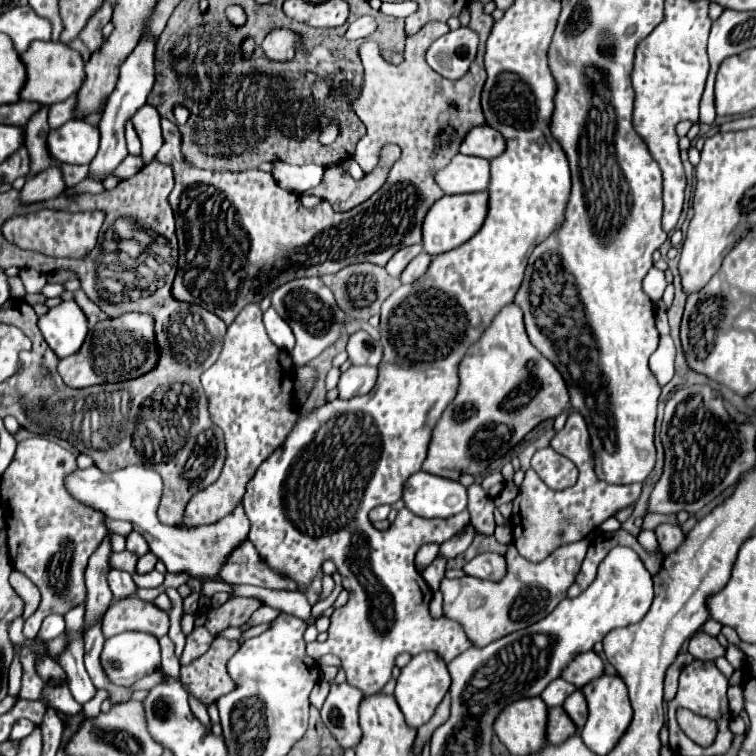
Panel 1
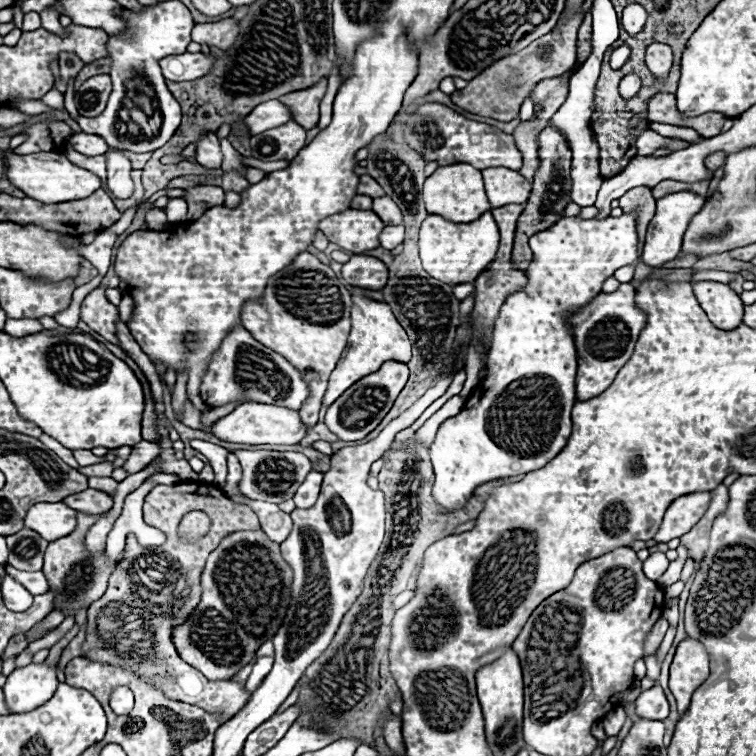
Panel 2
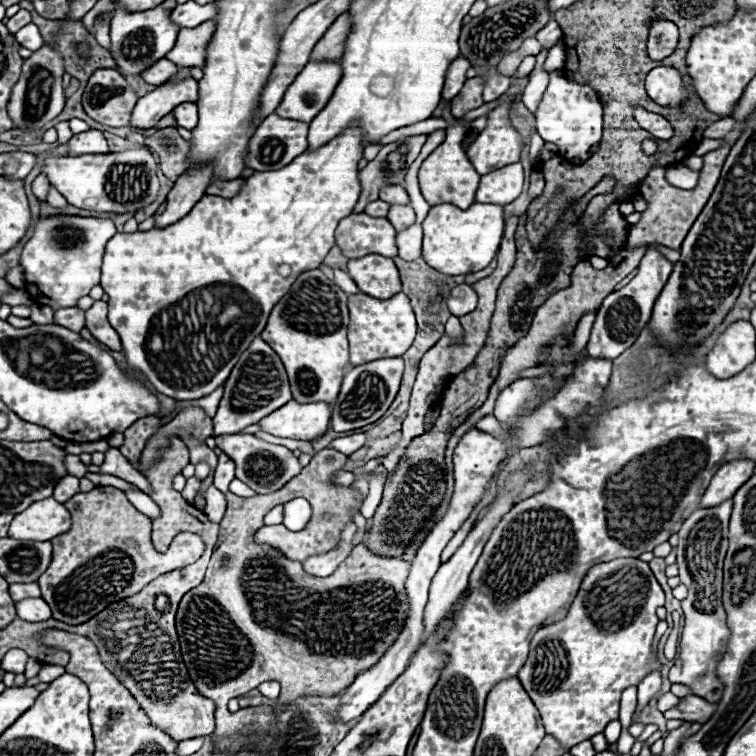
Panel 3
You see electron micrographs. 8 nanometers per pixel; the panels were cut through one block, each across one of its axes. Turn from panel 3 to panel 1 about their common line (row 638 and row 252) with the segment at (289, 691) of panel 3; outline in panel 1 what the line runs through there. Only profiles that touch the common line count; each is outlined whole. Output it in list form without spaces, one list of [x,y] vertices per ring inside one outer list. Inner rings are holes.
[[[470,2],[470,14],[472,18],[468,28],[472,28],[478,34],[479,45],[470,70],[458,80],[446,80],[438,72],[422,72],[422,68],[428,68],[424,60],[426,48],[436,38],[444,36],[450,30],[446,22],[428,22],[414,36],[408,36],[404,48],[404,62],[400,66],[388,64],[380,56],[378,45],[372,40],[360,44],[358,52],[364,64],[364,84],[360,96],[352,100],[352,110],[364,122],[366,134],[358,142],[352,158],[360,164],[364,172],[370,172],[370,168],[374,168],[374,164],[378,162],[378,152],[382,144],[398,144],[402,154],[396,160],[396,164],[390,168],[384,186],[376,194],[372,194],[366,202],[354,206],[348,212],[338,214],[324,200],[314,208],[306,208],[300,202],[298,194],[278,188],[278,184],[274,184],[268,172],[260,170],[214,172],[214,170],[194,168],[186,164],[186,160],[180,154],[178,126],[172,124],[170,120],[162,120],[164,146],[156,154],[156,160],[168,164],[174,170],[174,180],[176,180],[174,190],[168,196],[168,202],[176,216],[176,234],[180,244],[178,272],[172,286],[174,298],[180,302],[198,304],[220,316],[226,324],[230,324],[246,304],[260,302],[266,294],[270,294],[274,288],[278,288],[278,284],[286,280],[294,280],[296,276],[334,274],[346,268],[346,264],[356,264],[356,262],[372,262],[384,266],[386,260],[390,260],[390,256],[394,256],[394,252],[398,252],[400,248],[420,244],[422,220],[430,210],[430,204],[434,204],[434,200],[444,196],[438,184],[434,184],[434,172],[438,172],[438,168],[444,168],[458,154],[458,144],[464,140],[466,130],[484,124],[484,114],[480,108],[480,92],[486,82],[484,54],[494,20],[492,16],[482,12],[482,2]]]

